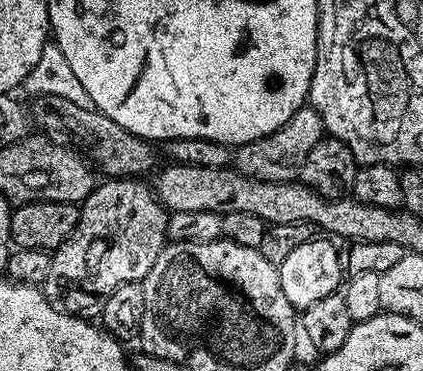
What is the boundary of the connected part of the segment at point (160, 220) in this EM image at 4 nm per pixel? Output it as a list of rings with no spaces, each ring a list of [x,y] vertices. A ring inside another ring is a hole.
[[[108,177],[100,181],[95,191],[79,206],[77,228],[51,254],[49,274],[41,284],[43,295],[62,314],[72,314],[74,318],[94,319],[102,315],[107,298],[121,288],[121,284],[142,283],[143,278],[157,264],[157,256],[163,250],[167,237],[169,211],[146,181],[139,178]]]

